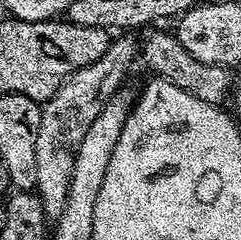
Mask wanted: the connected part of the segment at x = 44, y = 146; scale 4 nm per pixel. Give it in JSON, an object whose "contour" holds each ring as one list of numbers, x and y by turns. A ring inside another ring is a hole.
{"contour":[[130,32,117,35,106,53,102,54,102,58,68,76,51,99,41,105,42,119,37,135,37,181,34,190,42,202,43,212,50,220,59,217,66,204,70,177,74,170,74,158,78,154,83,136,90,130,94,119,98,118,102,106,113,93,123,87,126,72,133,62,137,61,138,40,133,36,135,35]]}

